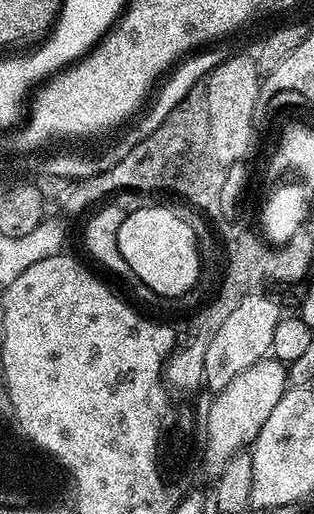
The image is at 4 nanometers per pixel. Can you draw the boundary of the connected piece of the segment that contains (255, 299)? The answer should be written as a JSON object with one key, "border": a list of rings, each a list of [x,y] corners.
{"border":[[[251,292],[241,300],[227,321],[222,323],[219,331],[212,338],[206,351],[206,359],[204,359],[204,382],[209,386],[212,392],[221,390],[239,372],[244,372],[246,368],[250,368],[254,363],[267,357],[271,351],[274,329],[282,317],[282,311],[276,307],[276,302],[272,298],[267,298],[264,292]]]}

